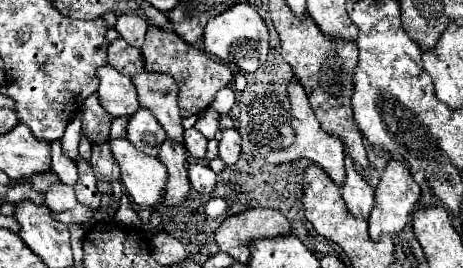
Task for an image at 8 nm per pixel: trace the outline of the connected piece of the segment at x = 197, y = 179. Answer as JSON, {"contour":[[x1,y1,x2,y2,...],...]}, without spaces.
{"contour":[[190,164,188,166,188,178,190,178,190,186,198,192,210,194,214,190,216,174,206,164]]}

